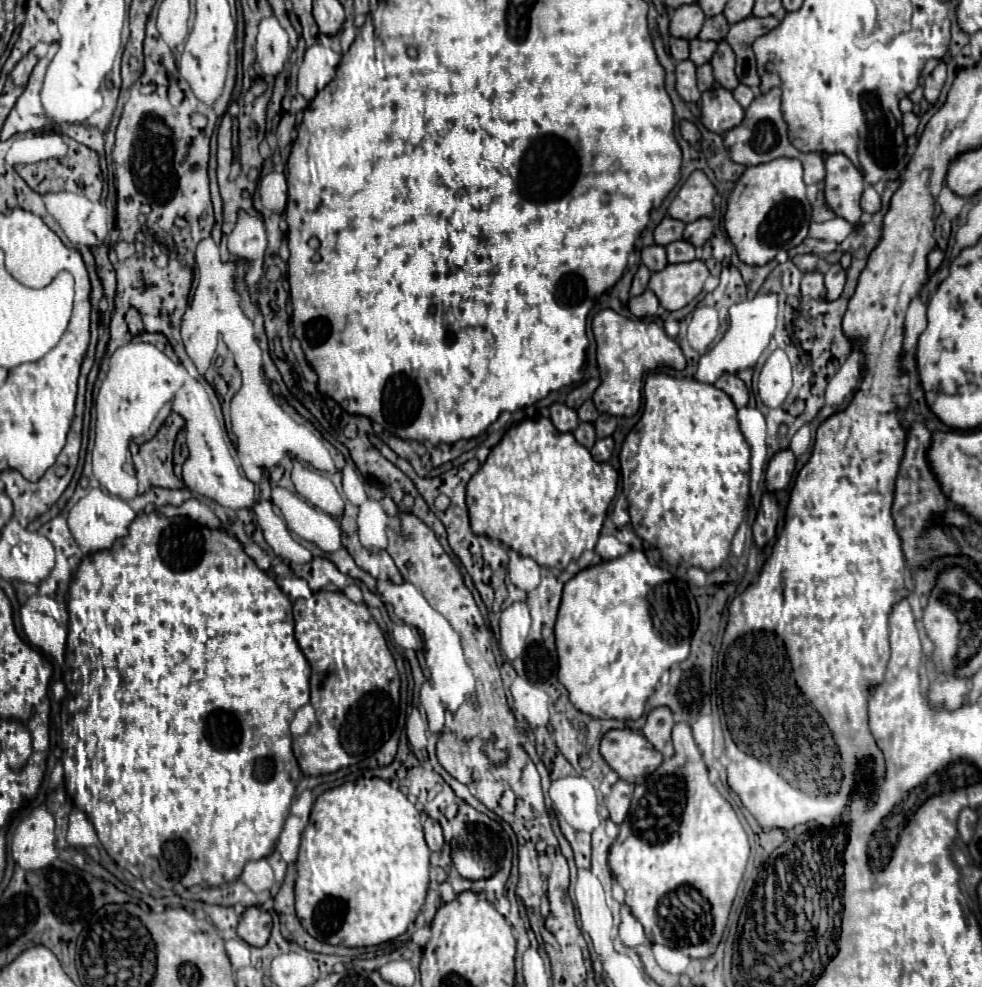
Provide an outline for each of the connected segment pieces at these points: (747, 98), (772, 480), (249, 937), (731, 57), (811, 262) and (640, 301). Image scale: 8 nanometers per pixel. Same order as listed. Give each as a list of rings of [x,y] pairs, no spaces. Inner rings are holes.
[[[739,84],[739,86],[733,90],[733,96],[735,96],[735,100],[737,100],[743,108],[747,108],[747,106],[753,102],[753,98],[755,98],[753,90],[751,90],[749,86],[745,86],[745,84]]]
[[[789,448],[777,452],[767,466],[767,490],[769,492],[779,492],[787,488],[791,474],[795,470],[795,456]]]
[[[247,908],[239,920],[237,936],[249,946],[265,946],[271,934],[271,914],[261,908]]]
[[[723,40],[717,44],[717,52],[713,54],[711,58],[711,66],[713,66],[713,74],[715,74],[715,80],[727,88],[727,90],[733,90],[739,80],[735,76],[735,54],[731,50],[731,46]]]
[[[803,254],[803,256],[793,256],[791,260],[797,264],[797,268],[801,268],[801,272],[807,272],[807,270],[813,270],[813,268],[815,268],[817,256],[813,256],[813,254]]]
[[[645,290],[641,296],[629,300],[629,310],[637,318],[653,318],[659,310],[659,300],[651,290]]]

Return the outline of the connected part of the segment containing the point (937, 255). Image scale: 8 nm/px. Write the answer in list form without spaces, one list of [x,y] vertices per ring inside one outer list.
[[[933,248],[933,250],[929,252],[929,256],[927,256],[927,262],[929,262],[929,266],[927,266],[927,274],[931,276],[931,274],[935,274],[937,268],[941,266],[941,262],[943,262],[943,252],[941,252],[939,248]]]

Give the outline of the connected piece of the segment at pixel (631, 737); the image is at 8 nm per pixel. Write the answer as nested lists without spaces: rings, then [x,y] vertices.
[[[609,730],[601,740],[603,760],[621,780],[639,784],[661,764],[663,756],[639,730]]]

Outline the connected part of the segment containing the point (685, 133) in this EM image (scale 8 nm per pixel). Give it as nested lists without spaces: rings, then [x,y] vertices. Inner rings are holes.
[[[683,120],[681,126],[679,126],[679,130],[681,130],[681,136],[683,136],[689,144],[695,144],[695,142],[701,140],[701,134],[699,134],[697,126],[695,126],[693,122],[689,122],[689,120]]]

